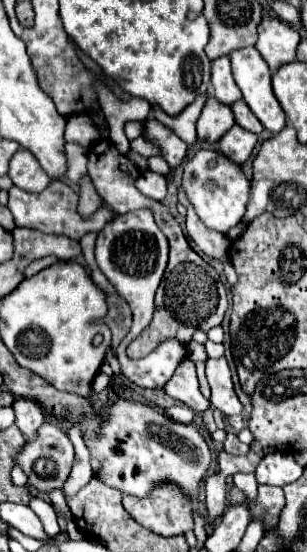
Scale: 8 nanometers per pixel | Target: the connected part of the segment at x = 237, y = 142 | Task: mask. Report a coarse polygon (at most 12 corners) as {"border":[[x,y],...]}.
{"border":[[233,125],[219,141],[219,151],[233,163],[245,163],[257,135]]}

